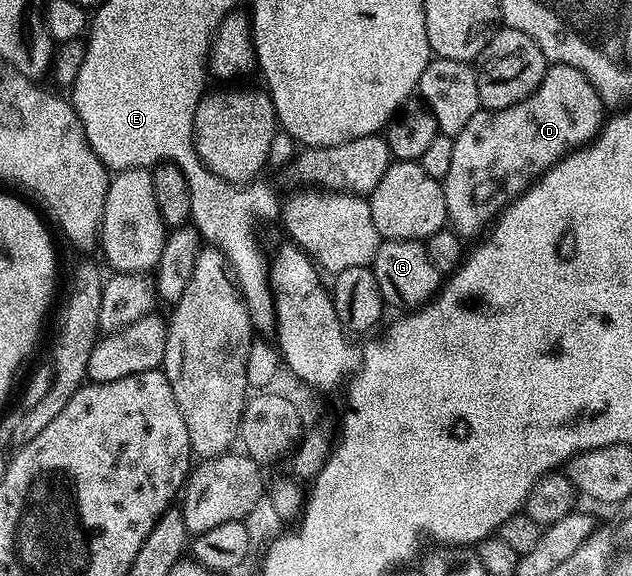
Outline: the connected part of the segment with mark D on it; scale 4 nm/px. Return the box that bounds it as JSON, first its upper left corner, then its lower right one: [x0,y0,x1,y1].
[441,64,605,236]

